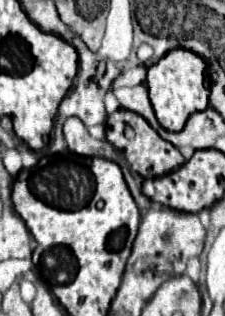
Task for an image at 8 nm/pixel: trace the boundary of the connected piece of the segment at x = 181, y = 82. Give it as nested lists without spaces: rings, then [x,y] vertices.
[[[185,48],[171,50],[167,56],[163,56],[157,64],[149,68],[147,72],[149,98],[165,130],[179,132],[193,112],[205,110],[209,106],[209,88],[205,84],[207,70],[209,70],[207,62],[199,54],[193,54],[191,50]]]

